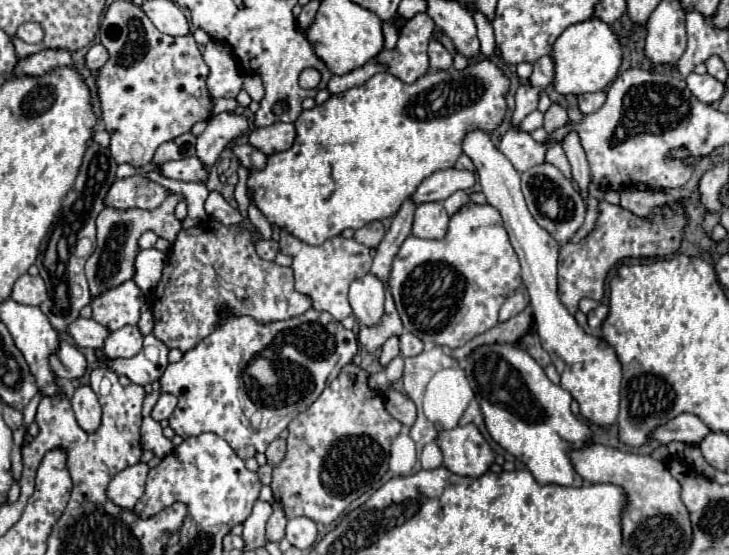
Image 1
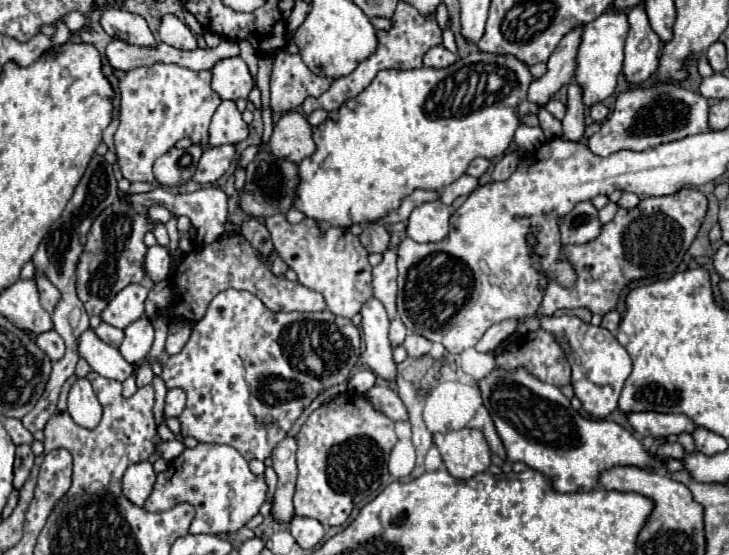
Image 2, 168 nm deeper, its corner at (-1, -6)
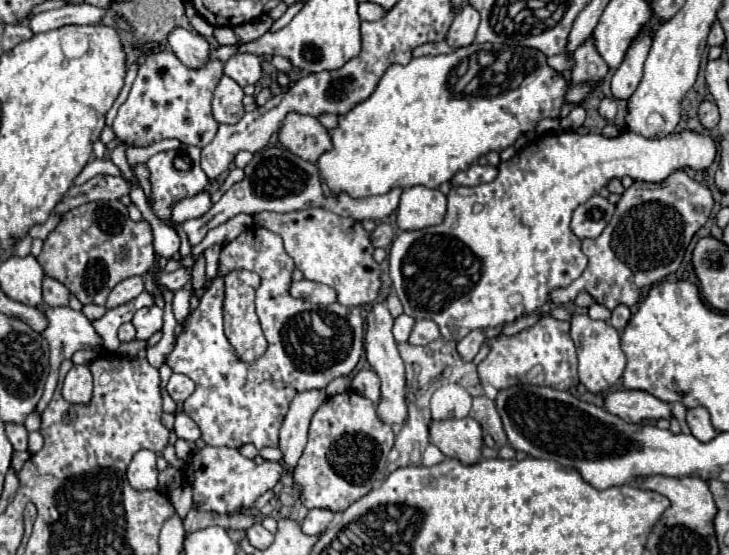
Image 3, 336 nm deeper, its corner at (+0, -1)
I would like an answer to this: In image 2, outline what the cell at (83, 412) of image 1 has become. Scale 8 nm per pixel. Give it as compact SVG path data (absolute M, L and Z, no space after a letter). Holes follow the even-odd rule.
M84 377L84 379L78 379L70 393L68 393L68 413L72 415L72 419L90 429L90 427L96 427L102 419L102 407L96 399L96 393L92 391L92 385L90 381Z

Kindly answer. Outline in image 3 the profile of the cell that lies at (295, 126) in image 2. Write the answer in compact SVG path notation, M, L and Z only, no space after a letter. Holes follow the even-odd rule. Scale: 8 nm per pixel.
M289 112L279 128L279 142L299 158L317 162L317 158L331 148L327 128L319 124L315 116Z

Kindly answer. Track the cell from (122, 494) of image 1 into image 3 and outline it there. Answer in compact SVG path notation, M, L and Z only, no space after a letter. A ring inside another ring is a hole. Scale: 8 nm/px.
M139 450L127 468L129 484L139 492L155 490L157 488L157 476L159 476L159 472L155 466L155 452Z

